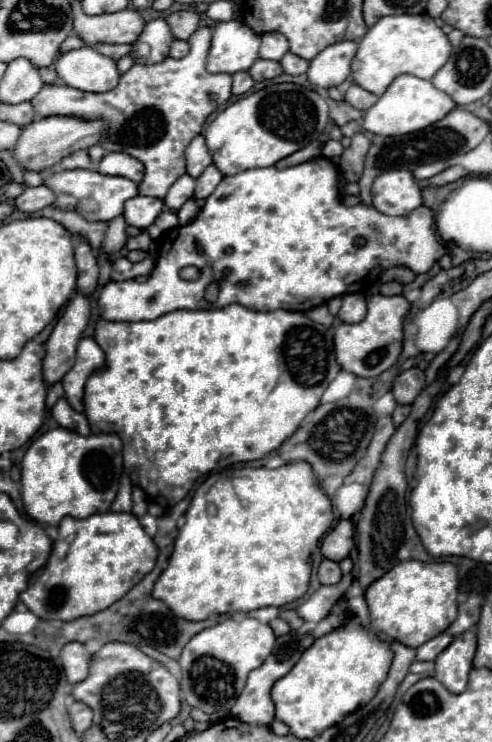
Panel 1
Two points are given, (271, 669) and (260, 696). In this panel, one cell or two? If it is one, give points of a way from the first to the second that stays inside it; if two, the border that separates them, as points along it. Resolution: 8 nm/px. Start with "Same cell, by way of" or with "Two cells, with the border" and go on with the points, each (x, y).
Same cell, by way of (264, 682)

